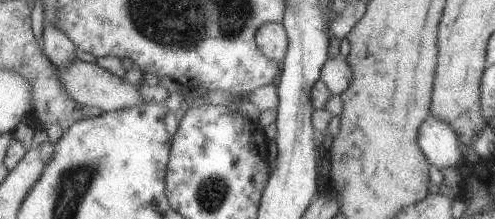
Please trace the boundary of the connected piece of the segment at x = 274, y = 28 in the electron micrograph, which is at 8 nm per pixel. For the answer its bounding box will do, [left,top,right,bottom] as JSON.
[254,22,286,65]

